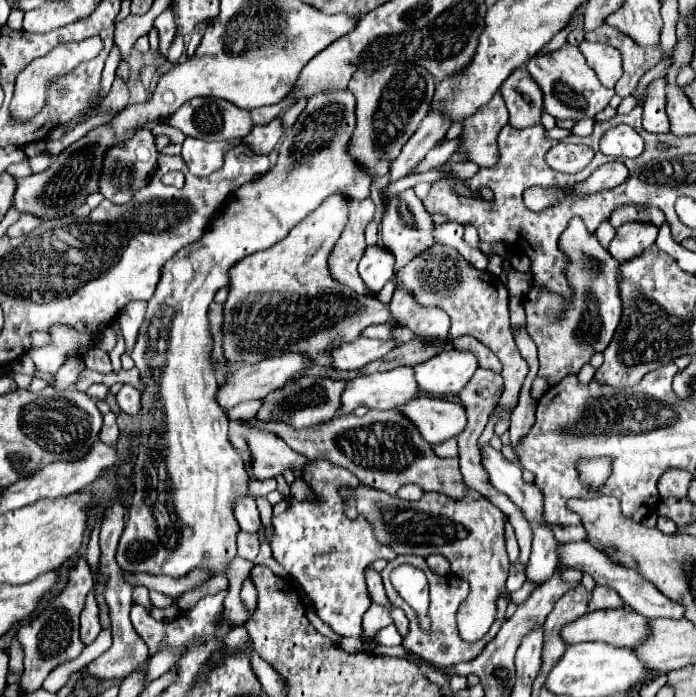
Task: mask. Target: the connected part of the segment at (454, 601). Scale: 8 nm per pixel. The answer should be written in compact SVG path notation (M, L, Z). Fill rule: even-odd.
M397 556L393 562L387 562L387 566L385 566L383 572L381 572L381 578L383 578L385 592L387 592L389 600L391 600L391 604L397 606L397 608L401 608L401 610L405 612L405 616L409 618L409 632L407 632L407 636L403 638L403 646L409 648L413 654L417 654L417 656L421 656L421 658L433 662L435 666L451 666L451 664L457 664L457 662L463 662L463 660L473 660L473 658L485 648L485 644L495 638L495 634L499 632L499 628L501 628L503 622L505 622L505 610L507 610L507 600L509 600L509 598L507 598L505 594L501 594L501 596L497 598L497 600L499 600L499 602L497 602L497 618L495 618L493 626L489 628L489 632L487 632L481 640L477 640L477 642L463 642L463 638L459 636L459 630L457 630L455 614L457 614L459 604L461 604L461 602L467 598L467 594L469 594L469 582L465 582L463 578L457 578L455 574L437 576L435 572L429 570L425 558L421 558L421 556ZM399 564L411 564L411 566L415 566L415 568L421 568L421 570L425 572L427 580L429 580L429 586L431 586L431 622L433 622L433 624L431 624L431 632L427 632L427 634L417 626L415 612L403 602L403 598L399 598L399 594L395 592L395 588L393 588L391 582L389 582L389 572L391 572L395 566L399 566Z

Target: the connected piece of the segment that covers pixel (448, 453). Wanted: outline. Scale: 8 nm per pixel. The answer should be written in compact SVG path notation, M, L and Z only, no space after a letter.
M454 438L448 439L437 446L433 446L433 450L437 452L437 456L441 458L454 458L458 457L457 453L457 440Z

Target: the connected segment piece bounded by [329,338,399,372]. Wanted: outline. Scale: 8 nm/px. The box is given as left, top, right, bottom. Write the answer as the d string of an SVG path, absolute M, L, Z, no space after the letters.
M357 338L355 342L345 342L331 350L331 368L341 372L351 372L367 366L369 362L385 356L391 348L399 346L393 342L377 342L369 338Z

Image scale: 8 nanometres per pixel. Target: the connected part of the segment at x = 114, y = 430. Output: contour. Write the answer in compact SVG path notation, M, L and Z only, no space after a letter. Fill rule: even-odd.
M117 424L112 426L103 426L99 433L99 440L109 445L115 445L120 435Z

